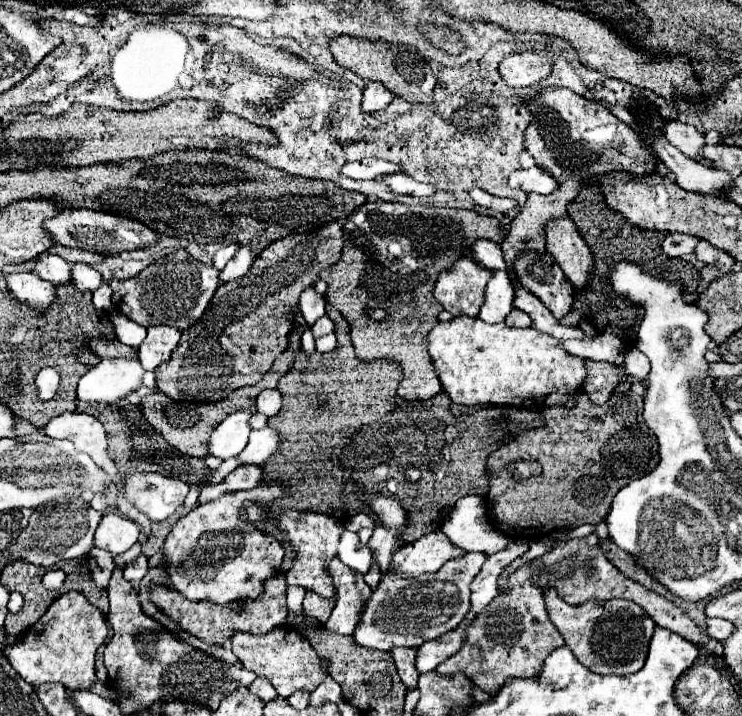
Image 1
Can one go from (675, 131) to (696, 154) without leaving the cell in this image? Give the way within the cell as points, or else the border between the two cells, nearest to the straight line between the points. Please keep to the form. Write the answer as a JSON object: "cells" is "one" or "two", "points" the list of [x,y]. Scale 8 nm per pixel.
{"cells":"one","points":[[685,143]]}

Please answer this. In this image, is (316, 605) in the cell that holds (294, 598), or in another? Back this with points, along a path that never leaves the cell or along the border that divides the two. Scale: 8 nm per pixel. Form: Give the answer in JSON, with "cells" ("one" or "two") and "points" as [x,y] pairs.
{"cells":"two","points":[[306,615],[304,614],[304,608],[302,608],[302,604],[304,603],[304,596],[307,591]]}

